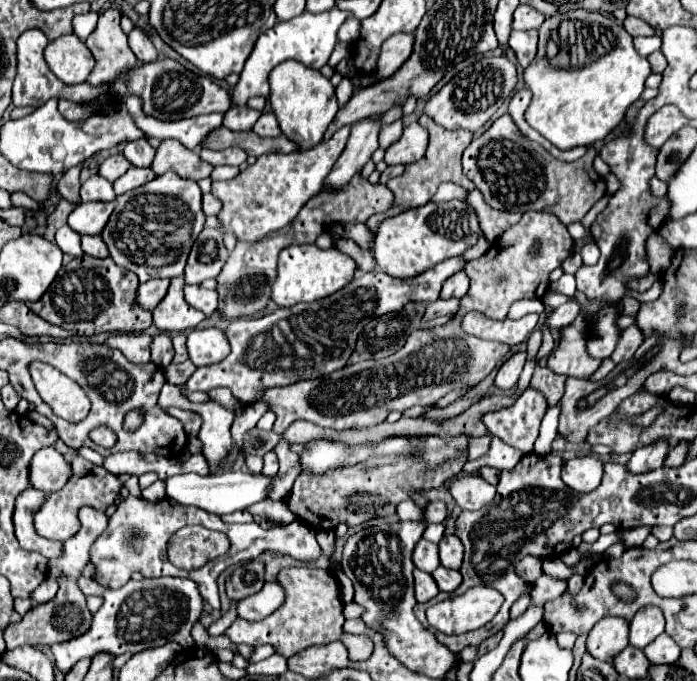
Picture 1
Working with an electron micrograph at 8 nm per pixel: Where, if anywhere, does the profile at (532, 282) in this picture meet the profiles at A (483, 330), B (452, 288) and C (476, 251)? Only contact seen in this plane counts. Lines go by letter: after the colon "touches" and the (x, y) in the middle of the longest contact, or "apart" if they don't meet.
A: touches (467, 312)
B: touches (469, 282)
C: touches (481, 254)

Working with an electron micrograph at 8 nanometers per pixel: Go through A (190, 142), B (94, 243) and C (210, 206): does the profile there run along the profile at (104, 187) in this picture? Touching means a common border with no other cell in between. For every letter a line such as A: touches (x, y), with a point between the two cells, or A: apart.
A: apart
B: apart
C: apart

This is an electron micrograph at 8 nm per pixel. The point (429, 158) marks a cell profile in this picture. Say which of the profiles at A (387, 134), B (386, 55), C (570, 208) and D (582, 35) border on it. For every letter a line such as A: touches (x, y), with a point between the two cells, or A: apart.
A: apart
B: apart
C: touches (462, 167)
D: apart

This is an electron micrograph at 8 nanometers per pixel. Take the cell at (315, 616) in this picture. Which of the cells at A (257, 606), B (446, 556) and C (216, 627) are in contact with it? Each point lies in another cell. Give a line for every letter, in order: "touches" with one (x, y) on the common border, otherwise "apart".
A: touches (272, 611)
B: apart
C: touches (230, 623)

